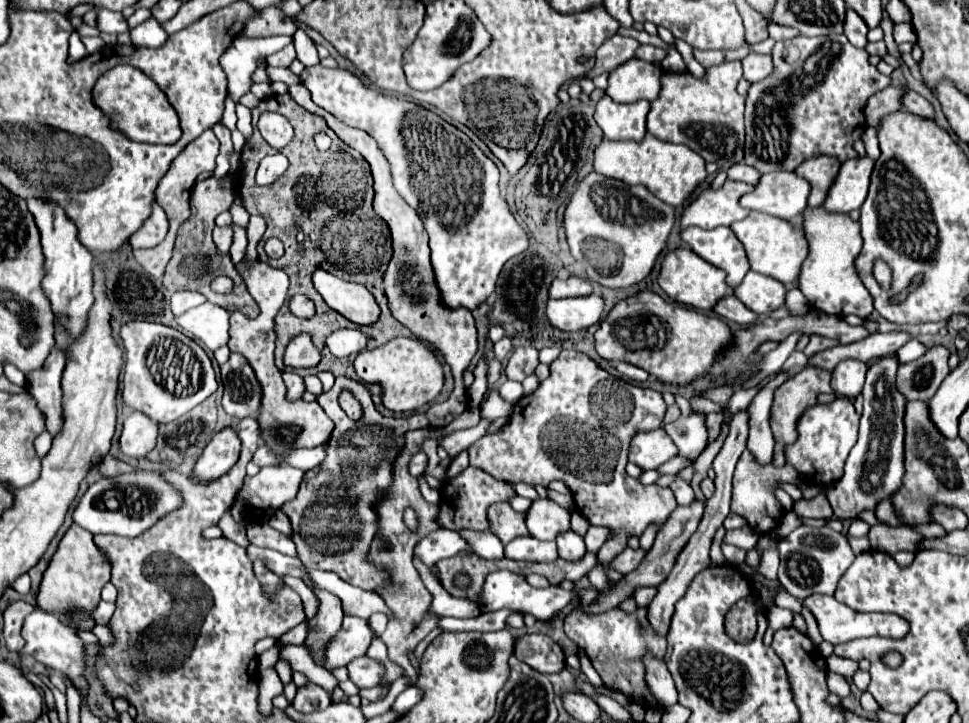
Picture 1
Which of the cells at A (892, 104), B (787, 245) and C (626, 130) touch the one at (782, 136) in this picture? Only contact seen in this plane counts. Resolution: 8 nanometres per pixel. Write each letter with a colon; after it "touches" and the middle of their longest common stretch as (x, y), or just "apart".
A: touches (867, 101)
B: apart
C: apart

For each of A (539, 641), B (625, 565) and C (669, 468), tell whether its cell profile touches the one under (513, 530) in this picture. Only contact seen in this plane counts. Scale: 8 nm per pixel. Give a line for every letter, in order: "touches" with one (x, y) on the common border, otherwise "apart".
A: apart
B: apart
C: apart

